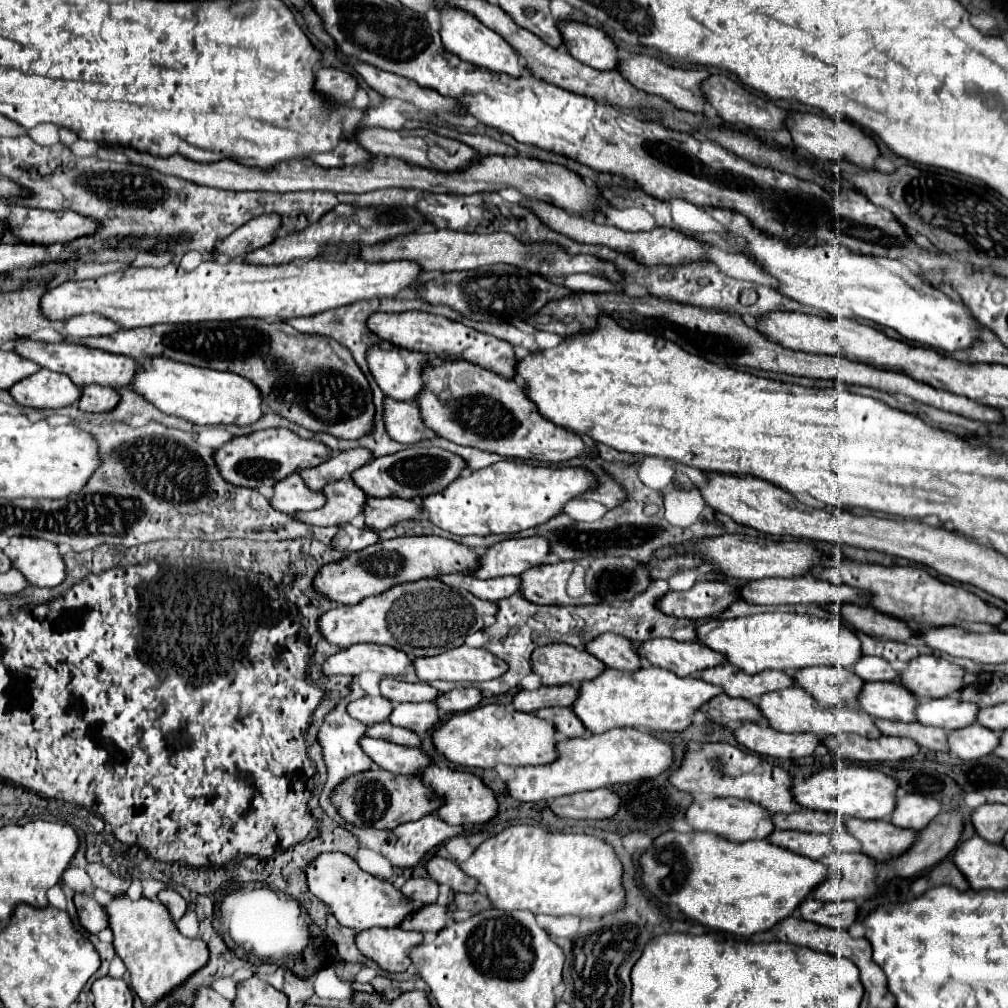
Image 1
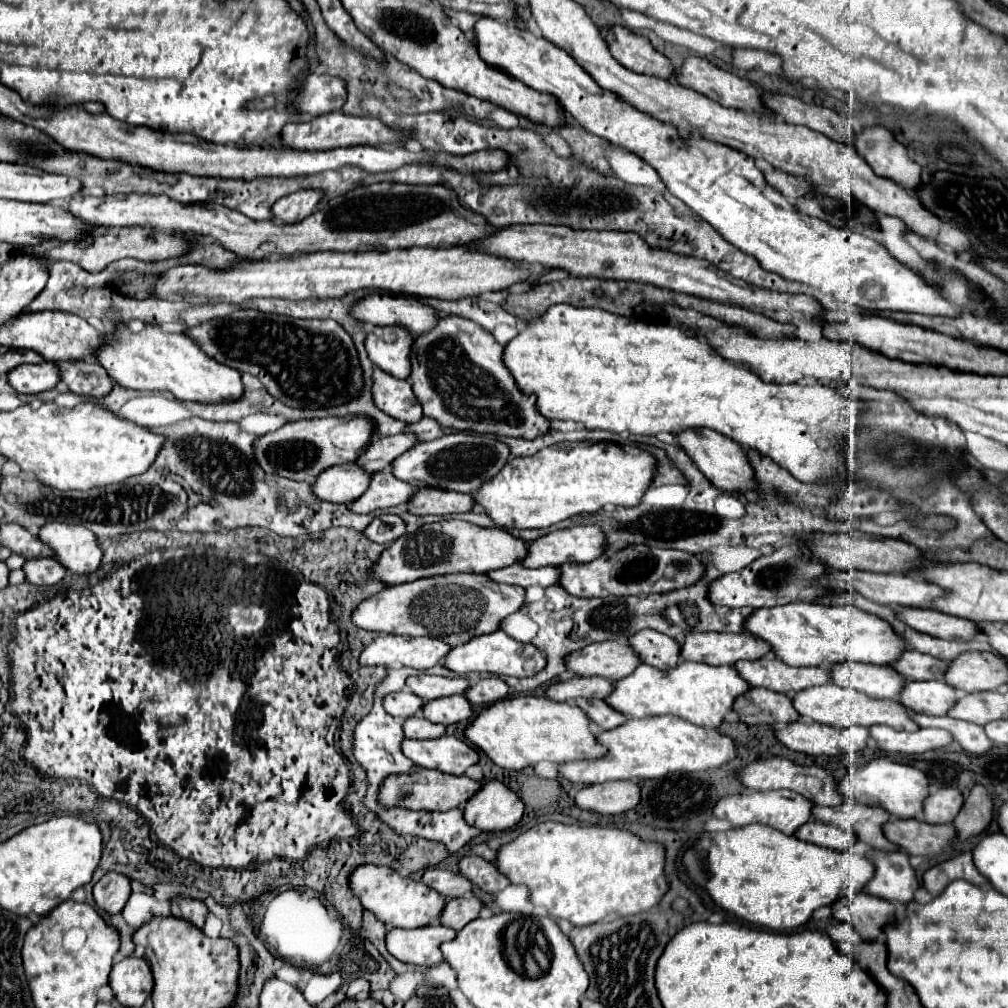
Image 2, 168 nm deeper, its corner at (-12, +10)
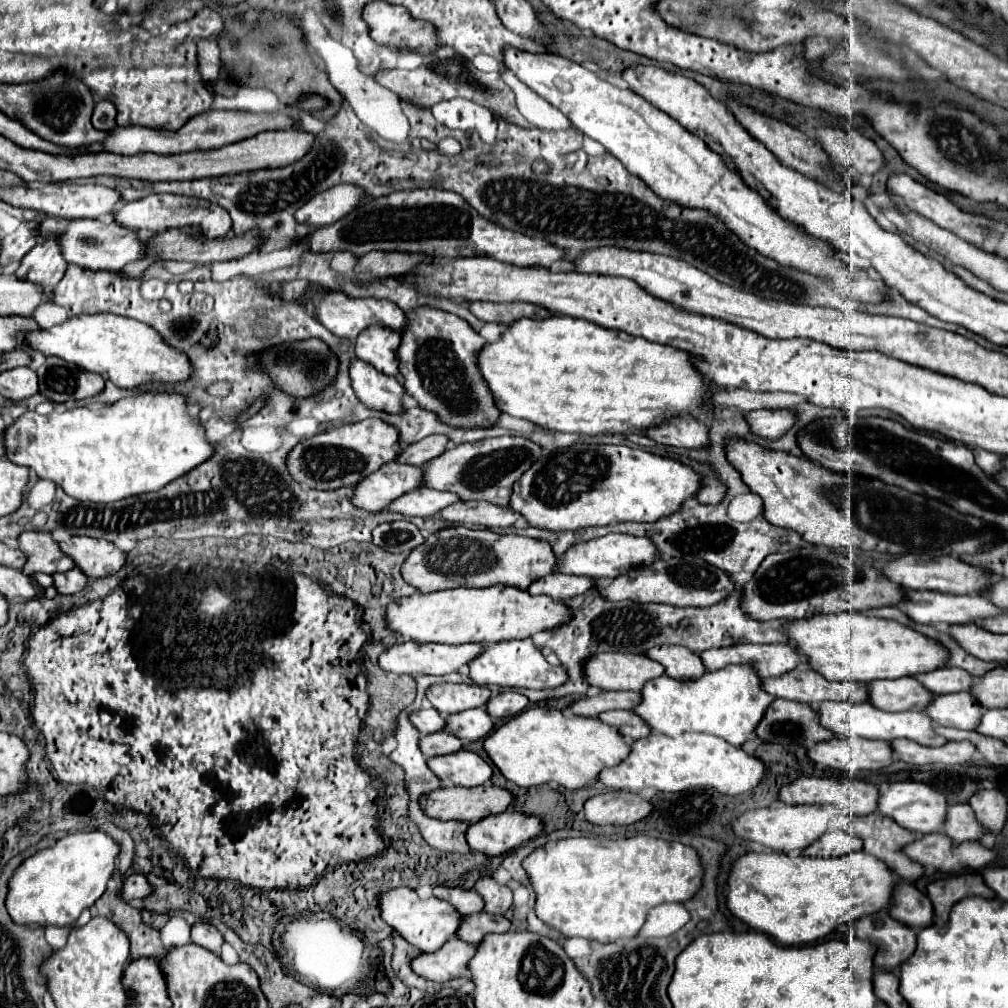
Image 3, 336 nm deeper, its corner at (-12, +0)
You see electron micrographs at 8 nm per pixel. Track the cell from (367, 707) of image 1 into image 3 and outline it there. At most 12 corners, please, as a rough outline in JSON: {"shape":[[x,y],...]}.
{"shape":[[433,707],[409,713],[421,735],[441,731],[445,719]]}

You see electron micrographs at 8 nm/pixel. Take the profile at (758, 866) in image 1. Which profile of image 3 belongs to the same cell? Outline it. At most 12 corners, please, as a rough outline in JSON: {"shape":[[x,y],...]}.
{"shape":[[745,853],[727,909],[783,945],[887,909],[893,875],[843,857]]}

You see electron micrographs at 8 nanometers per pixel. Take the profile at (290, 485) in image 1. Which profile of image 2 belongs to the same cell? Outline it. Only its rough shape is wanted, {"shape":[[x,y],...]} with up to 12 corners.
{"shape":[[357,463],[321,473],[313,491],[323,501],[351,503],[371,473]]}

